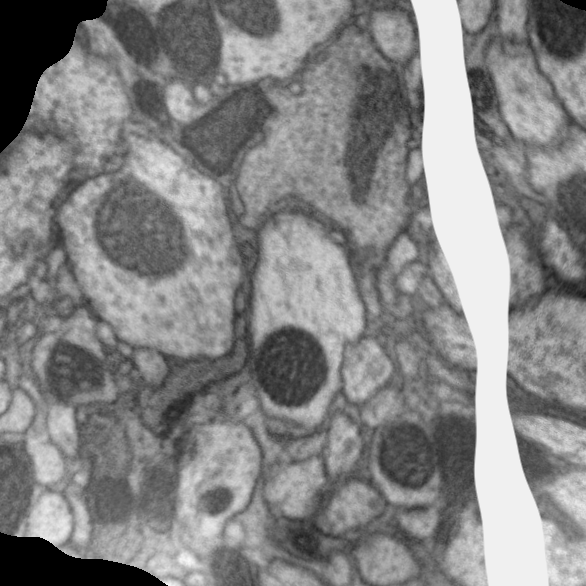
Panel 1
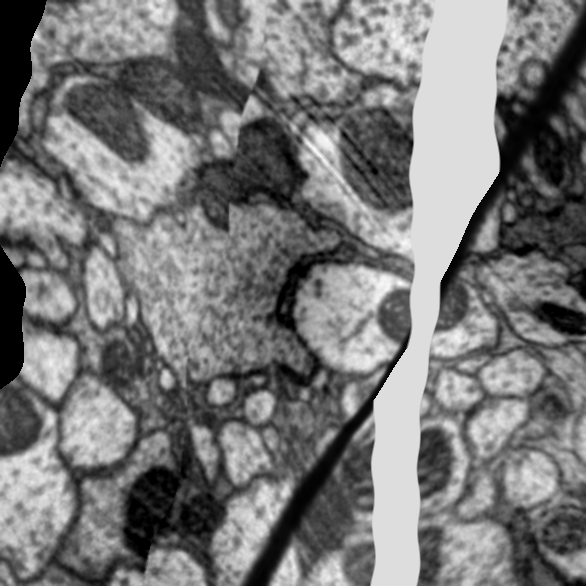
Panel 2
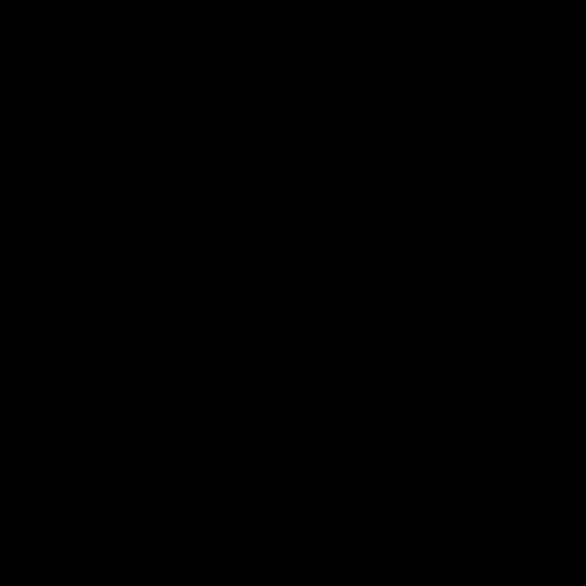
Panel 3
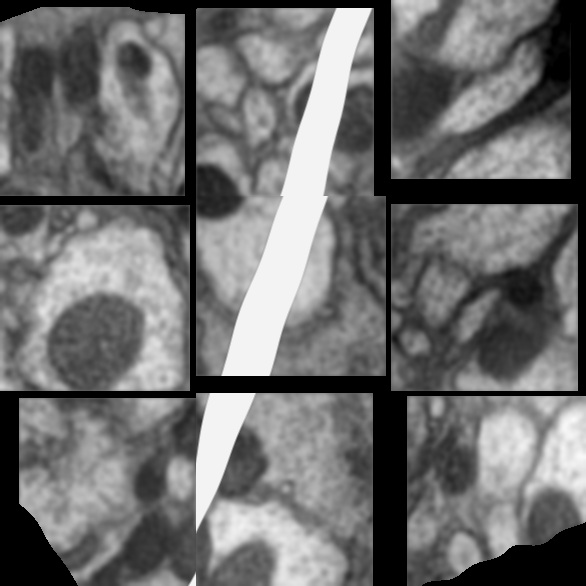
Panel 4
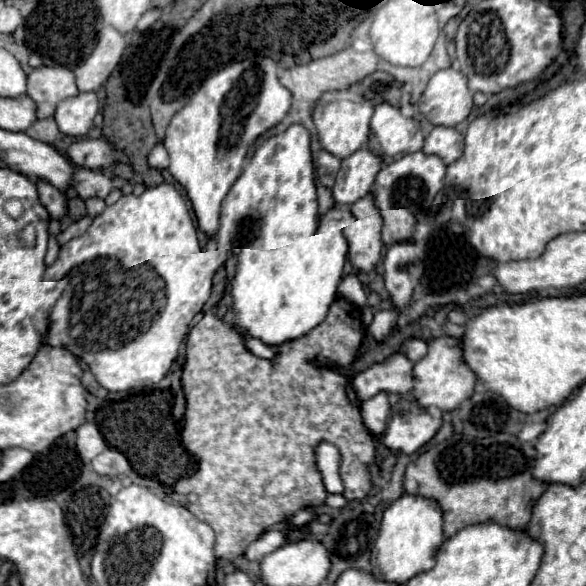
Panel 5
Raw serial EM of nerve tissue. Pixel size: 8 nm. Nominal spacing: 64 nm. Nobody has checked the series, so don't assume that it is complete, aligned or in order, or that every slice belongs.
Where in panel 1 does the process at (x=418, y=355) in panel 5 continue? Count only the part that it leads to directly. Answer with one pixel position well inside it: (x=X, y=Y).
(x=431, y=294)

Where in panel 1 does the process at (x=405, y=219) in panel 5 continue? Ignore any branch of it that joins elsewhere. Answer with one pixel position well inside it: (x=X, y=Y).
(x=385, y=408)

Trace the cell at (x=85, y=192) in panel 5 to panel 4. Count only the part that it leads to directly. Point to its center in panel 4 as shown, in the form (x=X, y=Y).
(x=9, y=254)

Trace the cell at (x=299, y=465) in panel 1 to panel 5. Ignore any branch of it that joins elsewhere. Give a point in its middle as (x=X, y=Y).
(x=344, y=119)

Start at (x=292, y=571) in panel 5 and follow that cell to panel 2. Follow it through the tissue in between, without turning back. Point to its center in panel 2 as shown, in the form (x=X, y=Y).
(x=104, y=292)

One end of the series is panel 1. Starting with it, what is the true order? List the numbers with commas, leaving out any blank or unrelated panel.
1, 4, 2, 5

